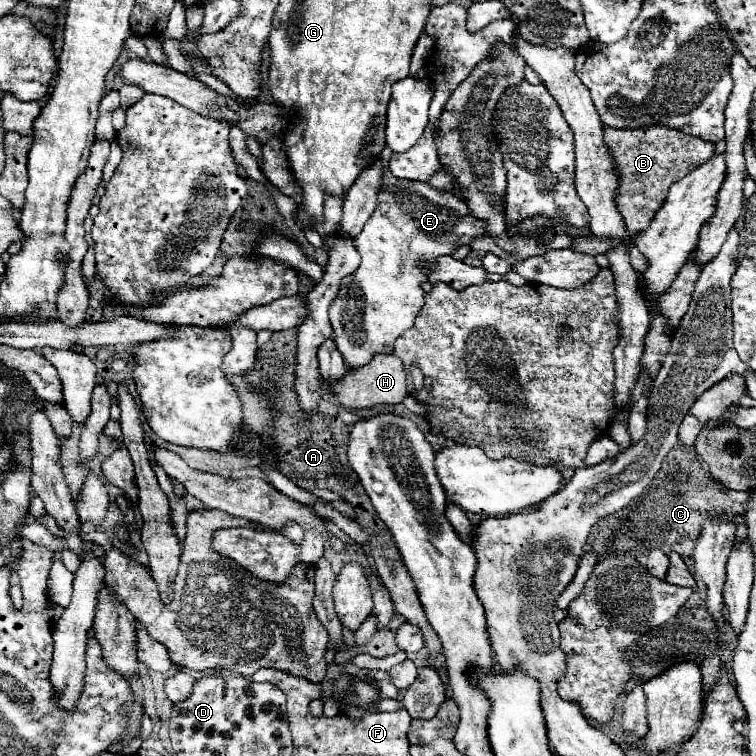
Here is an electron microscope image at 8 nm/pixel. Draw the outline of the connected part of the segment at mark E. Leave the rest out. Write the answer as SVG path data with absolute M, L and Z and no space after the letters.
M385 145L381 151L383 161L383 185L379 191L379 205L365 223L363 231L355 237L355 247L361 255L361 265L355 273L345 277L341 281L341 291L337 295L337 301L329 309L333 333L335 333L335 345L339 353L343 355L343 361L349 369L359 369L367 365L375 355L379 353L393 353L395 339L413 327L415 317L419 315L423 307L423 289L421 283L427 281L427 273L419 267L421 261L435 261L441 255L451 255L461 243L467 245L473 237L483 237L487 225L481 219L475 219L465 201L455 197L453 193L441 193L431 189L427 183L419 181L399 181L389 173L389 159L391 149Z

